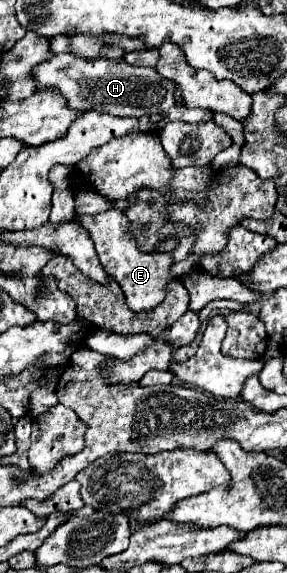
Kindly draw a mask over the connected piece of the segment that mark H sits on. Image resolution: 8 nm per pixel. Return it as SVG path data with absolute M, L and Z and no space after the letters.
M72 53L52 55L52 59L36 65L30 75L36 79L36 91L42 89L58 89L62 97L66 99L66 105L70 109L76 109L80 113L84 111L100 111L110 113L116 117L140 117L140 115L152 115L160 111L166 115L160 121L160 127L166 121L210 121L212 113L204 109L188 109L186 105L176 105L174 89L176 83L170 79L164 79L156 69L146 67L134 67L124 63L124 59L78 59Z

